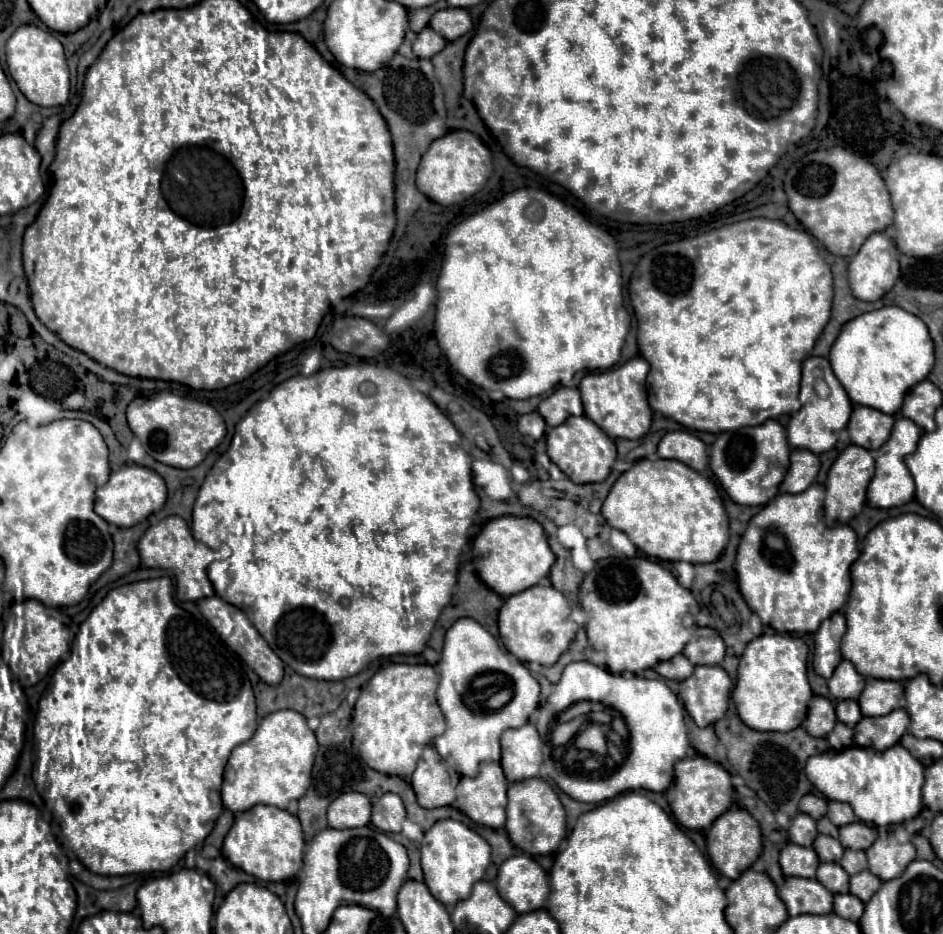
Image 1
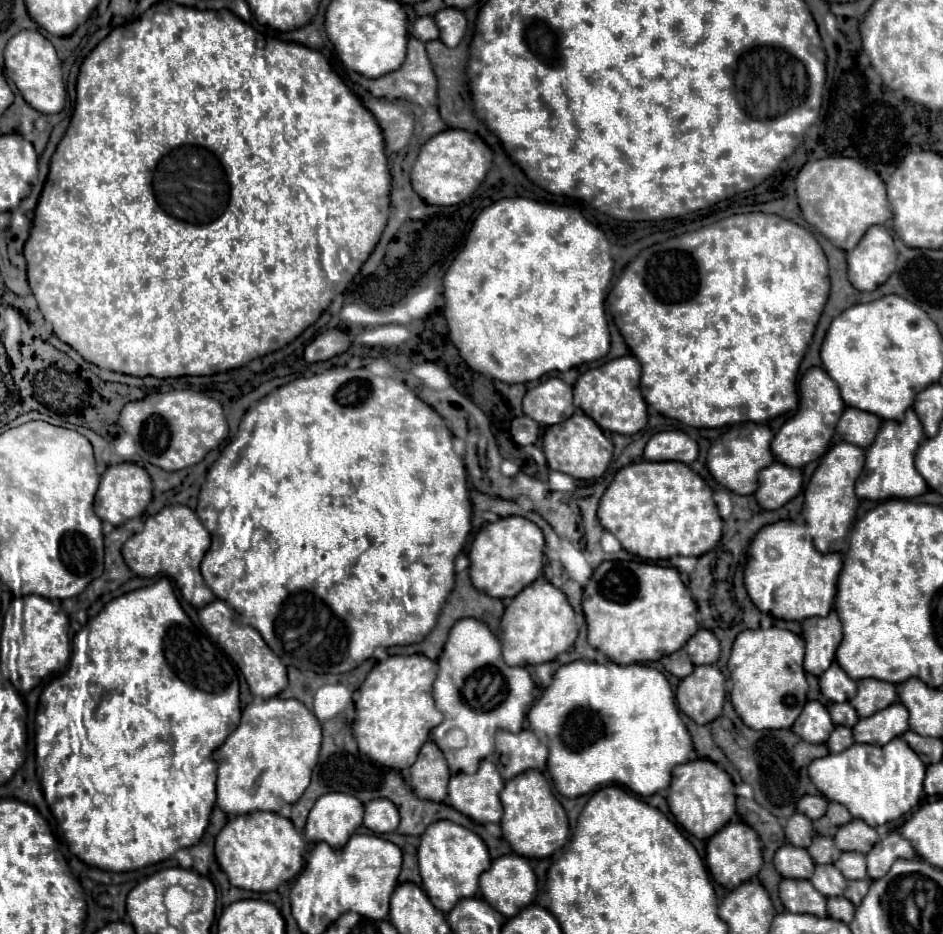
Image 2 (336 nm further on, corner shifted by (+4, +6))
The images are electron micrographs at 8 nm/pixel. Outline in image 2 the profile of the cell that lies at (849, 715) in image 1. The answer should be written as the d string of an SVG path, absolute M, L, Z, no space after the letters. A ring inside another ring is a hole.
M848 702L832 704L830 716L832 716L832 722L840 724L840 726L850 726L852 728L858 722L858 714L856 714L856 710Z

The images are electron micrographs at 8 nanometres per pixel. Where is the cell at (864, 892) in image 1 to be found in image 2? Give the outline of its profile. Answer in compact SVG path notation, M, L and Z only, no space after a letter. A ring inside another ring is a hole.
M864 878L864 880L848 880L846 882L844 896L850 898L850 902L854 902L854 906L858 906L862 902L862 898L866 896L868 886L870 886L870 878Z

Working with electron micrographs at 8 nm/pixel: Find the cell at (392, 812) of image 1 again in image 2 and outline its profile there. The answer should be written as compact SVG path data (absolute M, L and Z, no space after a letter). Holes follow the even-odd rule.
M376 798L366 804L364 826L374 834L394 832L398 828L398 808L388 798Z

